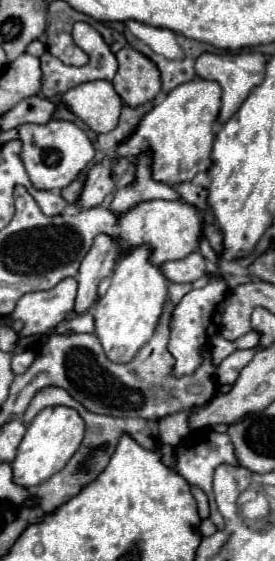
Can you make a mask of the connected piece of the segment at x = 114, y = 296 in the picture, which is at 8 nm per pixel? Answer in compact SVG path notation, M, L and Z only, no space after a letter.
M144 245L124 255L112 275L110 289L92 309L94 335L100 339L104 353L112 363L128 363L138 353L138 349L150 341L162 313L162 305L168 293L168 279L156 265L148 261L148 257L150 251Z

